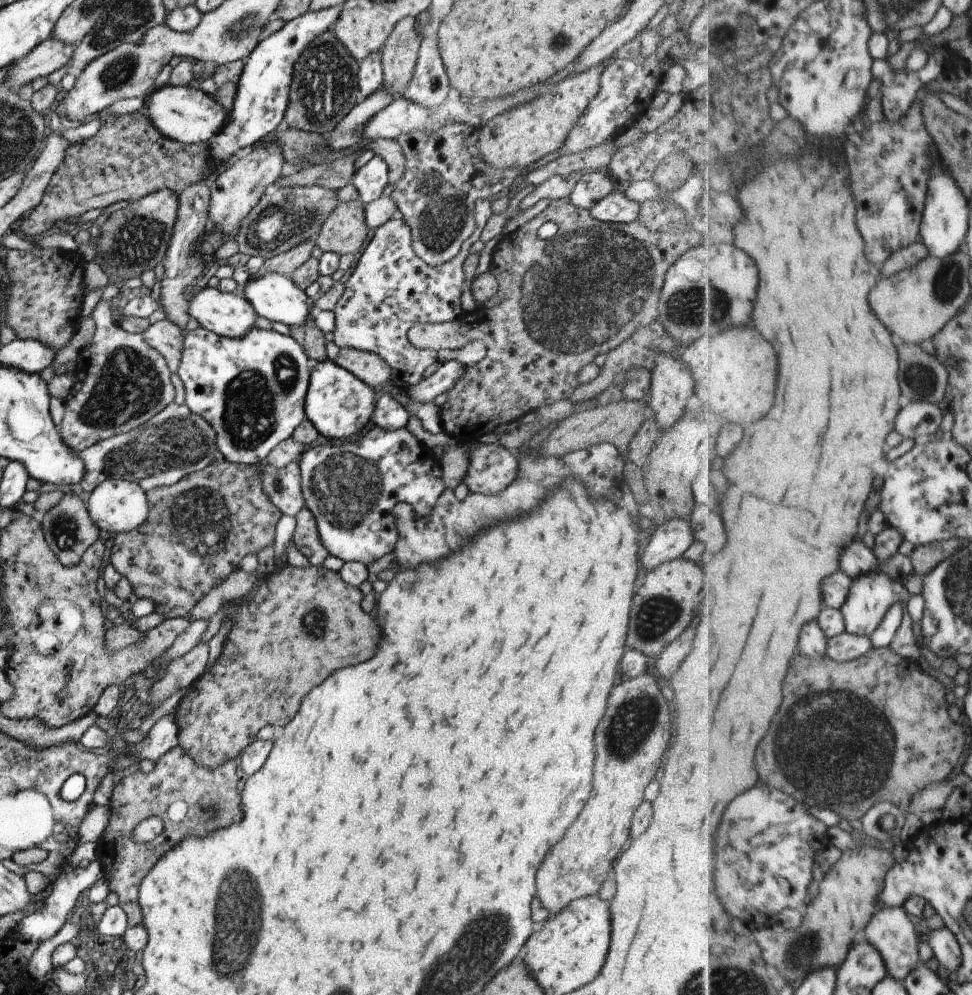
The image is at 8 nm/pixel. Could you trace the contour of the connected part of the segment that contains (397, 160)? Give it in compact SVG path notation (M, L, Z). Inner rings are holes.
M376 138L372 142L362 144L367 150L378 154L388 168L387 184L396 184L402 178L405 170L405 156L399 142L394 139Z

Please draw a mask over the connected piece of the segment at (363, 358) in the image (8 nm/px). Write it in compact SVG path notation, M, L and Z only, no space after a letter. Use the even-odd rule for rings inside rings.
M346 347L340 349L335 362L338 366L349 370L364 384L368 384L372 388L382 386L381 392L390 392L400 404L409 401L409 398L394 390L395 387L391 381L391 368L378 354Z

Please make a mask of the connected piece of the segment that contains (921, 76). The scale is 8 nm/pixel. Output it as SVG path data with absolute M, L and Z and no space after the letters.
M876 59L876 79L882 84L881 99L884 115L892 122L904 120L917 101L920 90L941 76L942 70L926 68L922 72L904 68L895 70L888 59Z

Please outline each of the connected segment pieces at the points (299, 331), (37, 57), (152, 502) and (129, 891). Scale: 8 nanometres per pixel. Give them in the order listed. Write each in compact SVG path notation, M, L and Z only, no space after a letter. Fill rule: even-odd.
M317 311L308 316L308 320L302 326L290 326L290 334L294 340L304 348L311 362L326 360L326 344L324 339L326 327L319 323Z
M54 36L48 37L24 58L13 63L6 74L3 86L17 93L24 84L30 84L37 78L46 78L70 62L74 49L75 46L72 44L64 44Z
M220 458L217 464L184 478L170 486L160 486L147 492L148 518L132 532L118 533L111 547L111 563L121 576L128 579L134 599L150 598L155 612L166 619L188 617L190 609L229 574L236 573L246 554L258 554L266 546L273 546L274 532L283 515L268 494L262 490L260 470Z
M176 745L162 758L159 758L155 764L156 766L150 773L142 773L138 769L114 785L109 804L110 822L108 822L103 833L95 836L97 860L100 860L100 864L104 868L104 878L108 882L108 890L118 894L119 905L127 914L129 927L143 924L142 909L138 902L139 886L152 866L160 860L160 857L164 856L168 850L172 850L176 844L179 844L190 834L196 834L202 838L202 836L208 836L210 832L214 832L218 828L228 828L230 824L242 820L241 794L238 794L238 766L234 760L228 760L224 766L218 766L218 768L198 766L180 746ZM172 804L184 804L186 806L185 817L182 820L171 820L168 816L168 808ZM150 817L160 818L164 822L164 830L152 842L140 844L134 839L135 829Z

